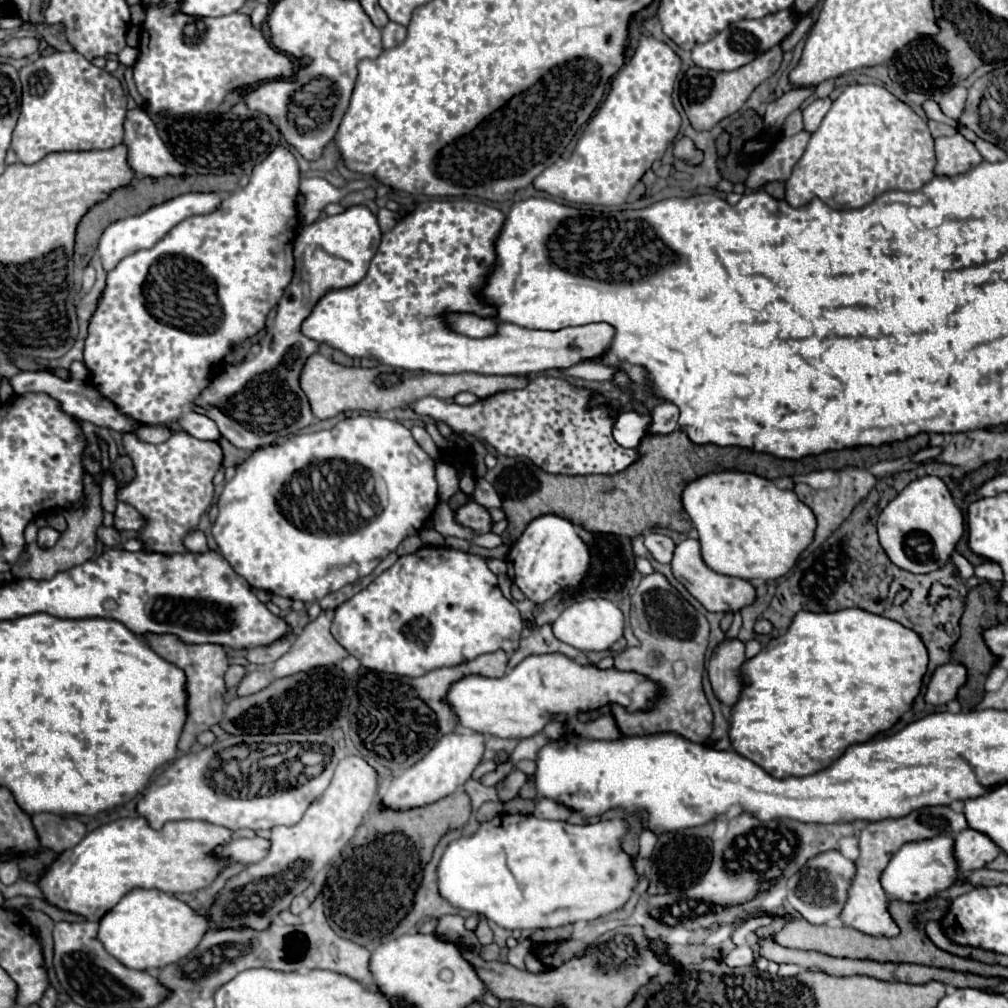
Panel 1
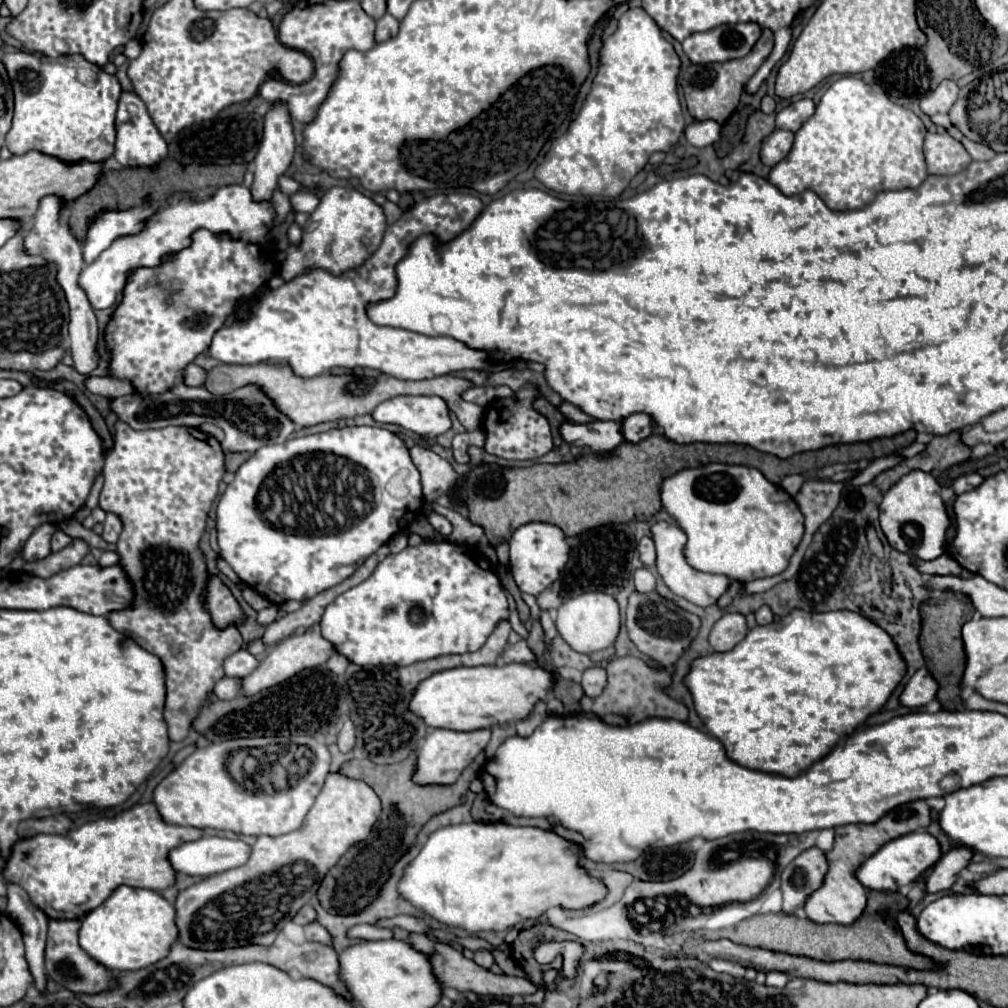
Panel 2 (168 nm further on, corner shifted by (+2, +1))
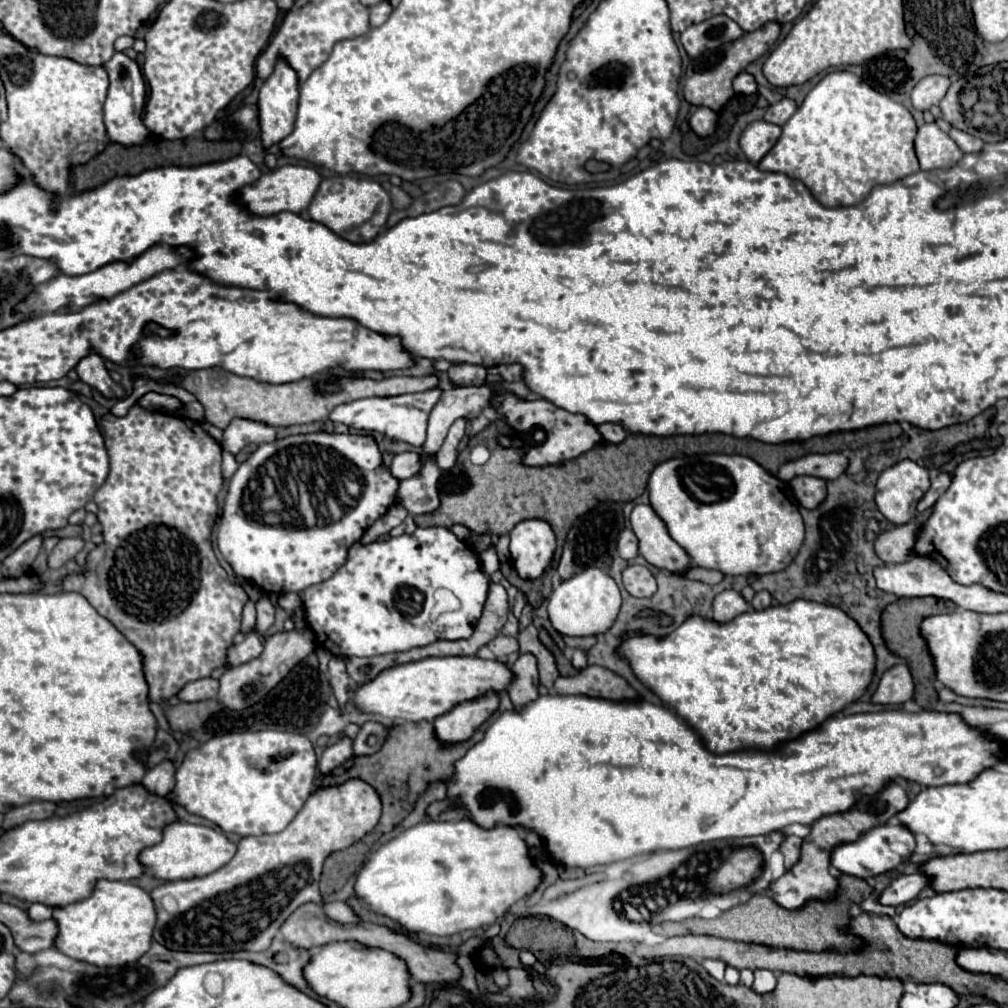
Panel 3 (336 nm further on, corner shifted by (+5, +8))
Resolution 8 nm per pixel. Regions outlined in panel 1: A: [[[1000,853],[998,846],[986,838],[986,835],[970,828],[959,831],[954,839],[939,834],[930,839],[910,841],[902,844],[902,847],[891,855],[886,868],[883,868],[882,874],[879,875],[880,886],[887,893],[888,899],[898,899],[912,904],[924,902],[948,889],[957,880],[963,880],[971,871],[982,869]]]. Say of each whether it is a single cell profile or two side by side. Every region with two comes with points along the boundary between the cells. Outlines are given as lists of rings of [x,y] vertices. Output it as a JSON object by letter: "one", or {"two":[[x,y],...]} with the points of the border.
{"A":{"two":[[954,839],[951,852],[953,854],[955,871],[963,877]]}}

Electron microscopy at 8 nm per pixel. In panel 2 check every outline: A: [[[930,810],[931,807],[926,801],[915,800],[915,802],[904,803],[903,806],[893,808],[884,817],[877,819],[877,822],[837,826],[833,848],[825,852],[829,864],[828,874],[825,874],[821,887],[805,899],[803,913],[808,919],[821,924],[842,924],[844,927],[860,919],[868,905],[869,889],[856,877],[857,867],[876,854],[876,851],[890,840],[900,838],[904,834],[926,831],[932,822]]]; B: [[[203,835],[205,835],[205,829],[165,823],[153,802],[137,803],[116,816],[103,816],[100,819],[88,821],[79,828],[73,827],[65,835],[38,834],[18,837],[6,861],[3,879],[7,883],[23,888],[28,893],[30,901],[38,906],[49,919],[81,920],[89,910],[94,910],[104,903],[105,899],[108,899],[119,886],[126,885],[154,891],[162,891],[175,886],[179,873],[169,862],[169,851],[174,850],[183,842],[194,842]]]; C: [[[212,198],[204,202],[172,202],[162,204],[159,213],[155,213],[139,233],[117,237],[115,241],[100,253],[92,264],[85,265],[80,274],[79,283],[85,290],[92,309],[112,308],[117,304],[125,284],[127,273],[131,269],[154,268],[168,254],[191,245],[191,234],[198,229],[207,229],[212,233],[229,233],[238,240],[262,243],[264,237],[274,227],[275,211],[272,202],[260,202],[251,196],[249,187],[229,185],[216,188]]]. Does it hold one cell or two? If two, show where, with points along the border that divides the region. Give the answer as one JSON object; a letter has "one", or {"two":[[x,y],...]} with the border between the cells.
{"A":"one","B":"one","C":"one"}

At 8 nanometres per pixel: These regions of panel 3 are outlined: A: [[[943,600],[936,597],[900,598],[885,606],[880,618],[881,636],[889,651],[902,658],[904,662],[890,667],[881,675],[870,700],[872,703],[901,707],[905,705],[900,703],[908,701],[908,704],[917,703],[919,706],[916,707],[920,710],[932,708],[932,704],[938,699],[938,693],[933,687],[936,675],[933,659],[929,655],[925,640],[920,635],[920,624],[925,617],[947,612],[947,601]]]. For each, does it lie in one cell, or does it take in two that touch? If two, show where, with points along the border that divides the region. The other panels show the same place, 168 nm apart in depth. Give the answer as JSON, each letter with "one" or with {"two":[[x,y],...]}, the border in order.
{"A":{"two":[[904,660],[914,684],[912,702]]}}

